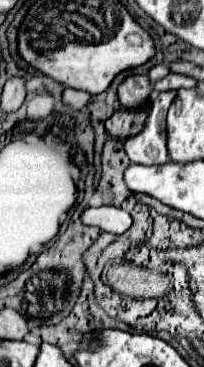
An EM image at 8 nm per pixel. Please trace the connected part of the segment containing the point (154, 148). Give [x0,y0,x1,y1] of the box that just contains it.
[125,91,177,165]

